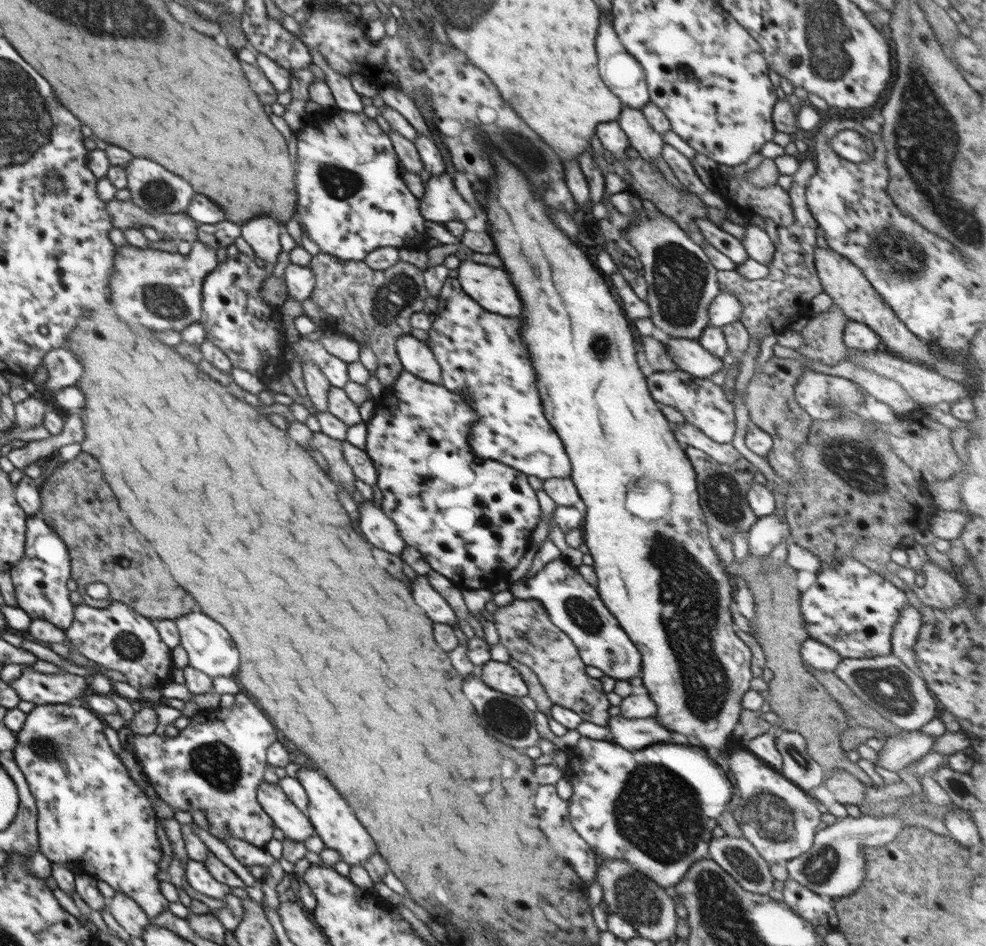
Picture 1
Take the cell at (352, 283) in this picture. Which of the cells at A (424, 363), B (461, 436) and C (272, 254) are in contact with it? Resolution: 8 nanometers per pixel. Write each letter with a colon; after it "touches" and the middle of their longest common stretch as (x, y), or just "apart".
A: touches (397, 352)
B: touches (396, 378)
C: apart

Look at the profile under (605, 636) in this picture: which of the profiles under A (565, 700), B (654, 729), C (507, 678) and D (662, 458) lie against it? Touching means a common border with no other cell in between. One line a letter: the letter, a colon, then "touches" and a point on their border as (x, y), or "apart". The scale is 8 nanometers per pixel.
A: touches (555, 625)
B: apart
C: apart
D: touches (621, 627)

